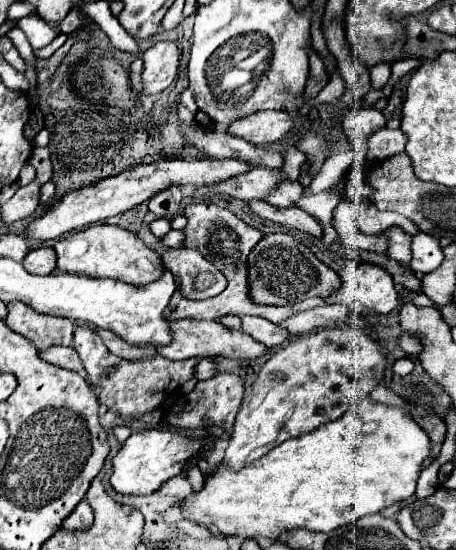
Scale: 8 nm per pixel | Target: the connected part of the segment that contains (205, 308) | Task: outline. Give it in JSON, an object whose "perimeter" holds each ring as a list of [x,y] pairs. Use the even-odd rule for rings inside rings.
{"perimeter":[[[190,204],[184,208],[184,216],[188,218],[188,224],[184,228],[186,240],[184,240],[184,248],[194,248],[198,252],[202,252],[202,256],[206,256],[206,260],[210,260],[228,280],[228,286],[224,292],[220,292],[214,298],[206,298],[206,300],[188,300],[184,298],[180,292],[176,292],[166,308],[166,320],[180,320],[180,318],[194,318],[194,320],[220,320],[222,316],[234,314],[234,316],[244,316],[244,314],[252,314],[252,316],[260,316],[266,318],[274,324],[290,318],[296,312],[314,308],[314,306],[322,306],[324,300],[322,298],[310,298],[298,304],[290,304],[290,306],[262,306],[250,300],[250,292],[248,292],[248,268],[246,268],[246,260],[248,260],[248,252],[258,244],[258,240],[262,240],[262,232],[258,232],[256,228],[244,224],[236,214],[232,214],[230,210],[218,208],[214,204]]]}

